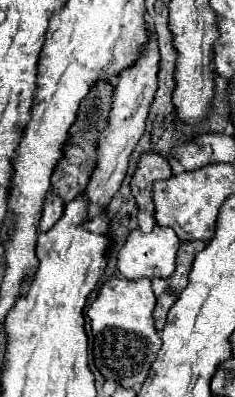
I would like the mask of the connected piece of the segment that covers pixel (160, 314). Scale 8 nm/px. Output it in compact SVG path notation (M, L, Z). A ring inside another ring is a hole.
M168 288L158 296L158 304L156 304L156 310L154 310L154 320L156 320L156 328L158 330L164 328L166 316L168 316L168 312L174 306L176 300L178 300L178 294L176 292L170 292Z

